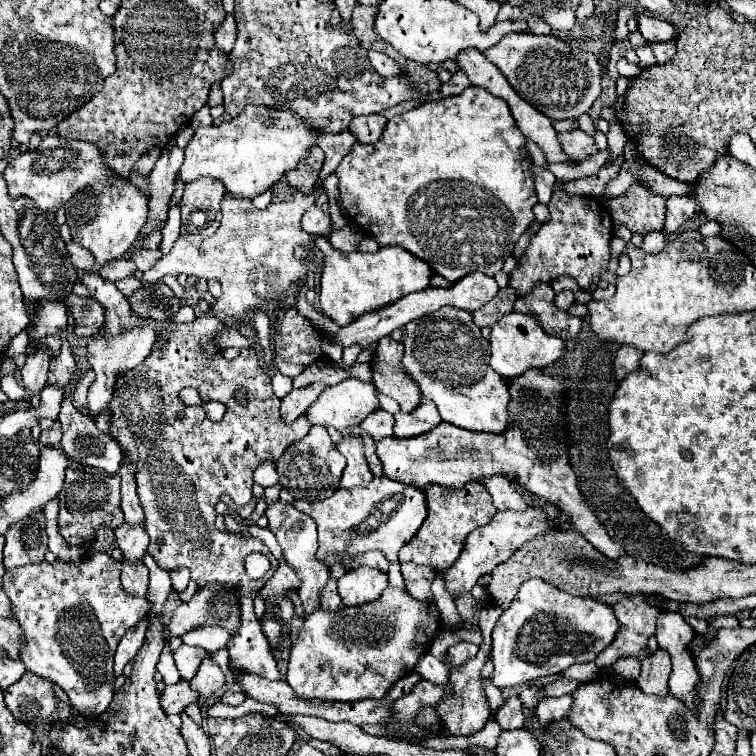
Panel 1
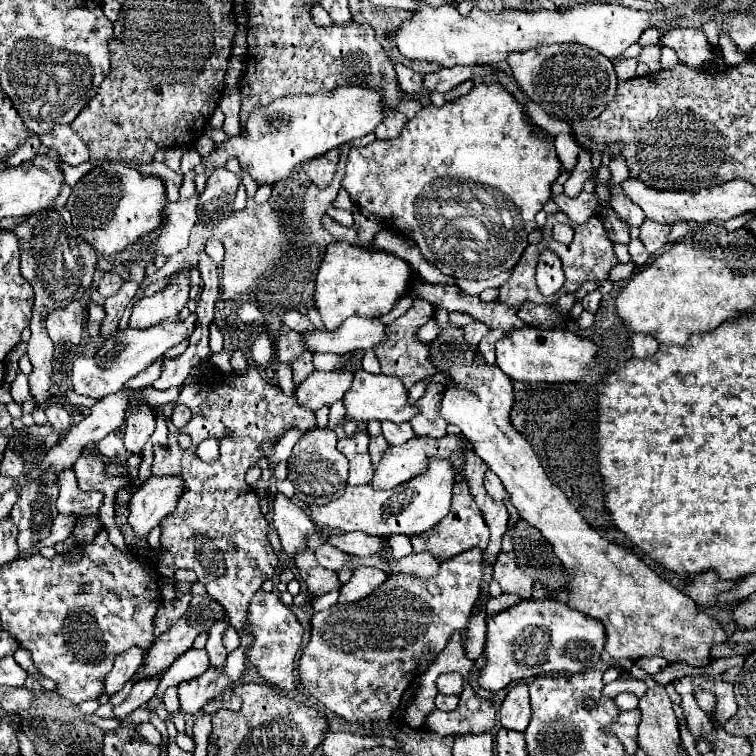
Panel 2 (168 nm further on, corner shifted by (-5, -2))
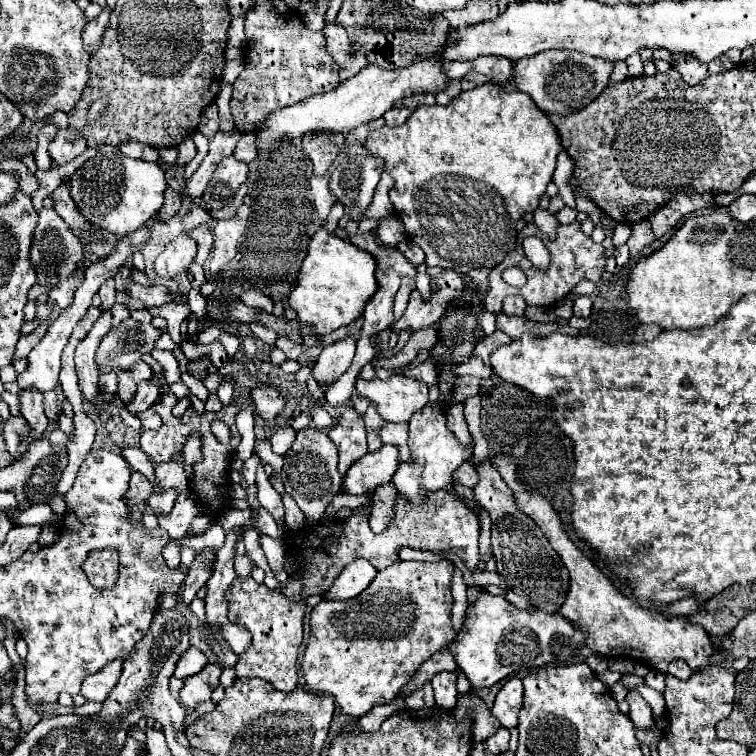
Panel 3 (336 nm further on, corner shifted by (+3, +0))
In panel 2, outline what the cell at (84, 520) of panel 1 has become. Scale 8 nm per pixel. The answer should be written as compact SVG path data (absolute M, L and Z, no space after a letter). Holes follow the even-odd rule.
M58 515L58 517L54 519L54 523L52 523L50 537L44 539L44 541L40 541L40 545L36 545L32 553L38 553L38 549L44 547L44 545L56 545L56 543L68 539L68 537L72 535L72 531L74 531L78 519L80 519L78 515Z

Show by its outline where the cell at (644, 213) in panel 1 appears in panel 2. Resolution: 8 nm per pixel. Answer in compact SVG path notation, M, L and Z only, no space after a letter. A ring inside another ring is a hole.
M646 219L640 227L640 241L646 245L648 253L658 253L668 245L668 233L670 233L670 225L662 225L662 223L654 223L650 219Z

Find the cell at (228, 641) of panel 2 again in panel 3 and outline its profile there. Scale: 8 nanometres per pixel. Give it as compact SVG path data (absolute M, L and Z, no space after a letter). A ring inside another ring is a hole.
M228 621L228 623L222 627L222 631L224 631L224 637L226 637L226 641L228 641L228 645L232 647L234 653L240 655L240 653L244 653L246 647L250 645L250 633L246 631L246 627L240 627L240 625Z

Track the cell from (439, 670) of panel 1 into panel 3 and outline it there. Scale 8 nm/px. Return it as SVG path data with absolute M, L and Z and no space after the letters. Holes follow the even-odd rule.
M440 671L432 677L432 687L434 687L434 697L436 697L436 705L444 707L444 709L452 709L456 707L456 699L458 699L458 691L456 691L456 673L448 673L448 671Z

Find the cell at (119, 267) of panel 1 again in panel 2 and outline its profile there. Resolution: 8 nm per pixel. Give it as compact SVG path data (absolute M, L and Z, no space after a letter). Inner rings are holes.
M108 271L108 273L104 273L104 275L98 279L98 291L100 291L104 297L116 295L118 289L120 289L120 285L122 285L122 277L120 277L118 273L114 273L114 271Z

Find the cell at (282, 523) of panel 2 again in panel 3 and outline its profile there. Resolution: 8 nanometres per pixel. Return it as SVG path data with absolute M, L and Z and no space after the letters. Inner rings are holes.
M262 467L256 469L256 487L258 487L258 501L260 505L276 519L284 519L284 505L282 505L282 497L280 493L272 487L270 477L264 473Z

